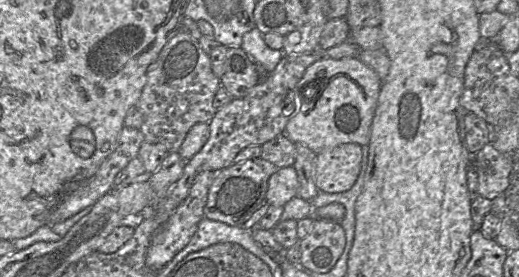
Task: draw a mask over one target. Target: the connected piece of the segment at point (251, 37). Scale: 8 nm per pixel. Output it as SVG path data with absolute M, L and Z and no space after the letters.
M255 27L243 35L242 49L266 74L270 74L283 56L282 50L270 48L264 41L264 34Z

